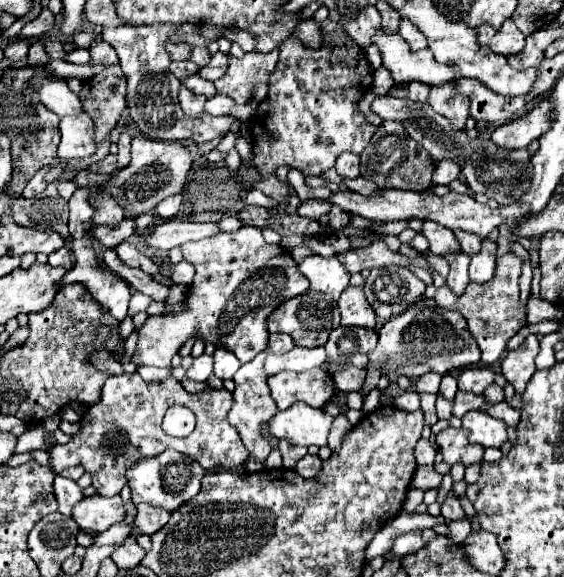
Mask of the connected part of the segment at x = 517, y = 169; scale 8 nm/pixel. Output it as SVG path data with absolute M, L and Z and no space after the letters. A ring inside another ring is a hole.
M389 93L377 95L371 103L371 111L385 121L399 121L405 127L405 131L431 153L435 161L447 159L447 157L457 161L461 165L463 179L469 185L469 189L481 189L487 197L495 199L499 205L515 203L515 199L519 199L529 189L531 159L529 159L527 149L507 151L507 149L499 149L485 137L469 139L465 131L453 131L449 121L443 115L435 113L429 103L405 101Z

